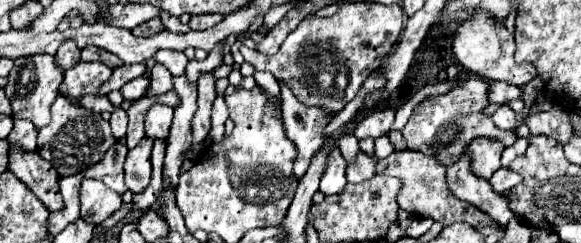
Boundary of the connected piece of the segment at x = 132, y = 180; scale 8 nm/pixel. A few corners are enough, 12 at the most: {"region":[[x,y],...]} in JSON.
{"region":[[145,136],[127,154],[125,186],[149,186],[153,140]]}

